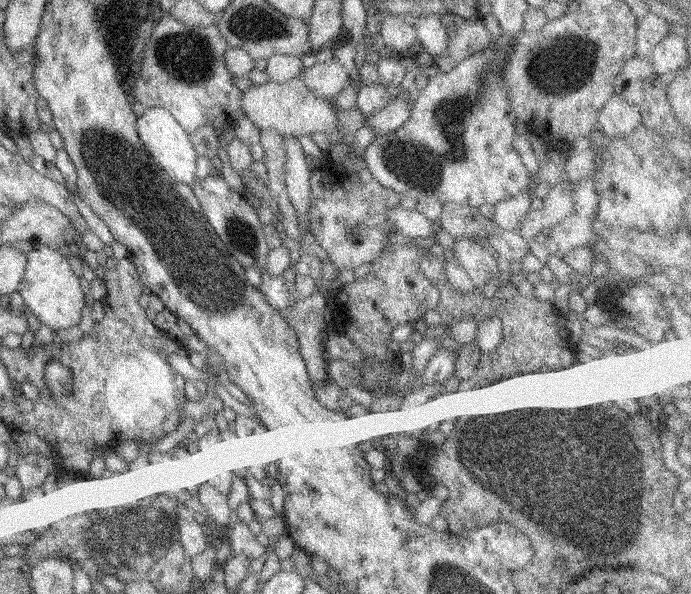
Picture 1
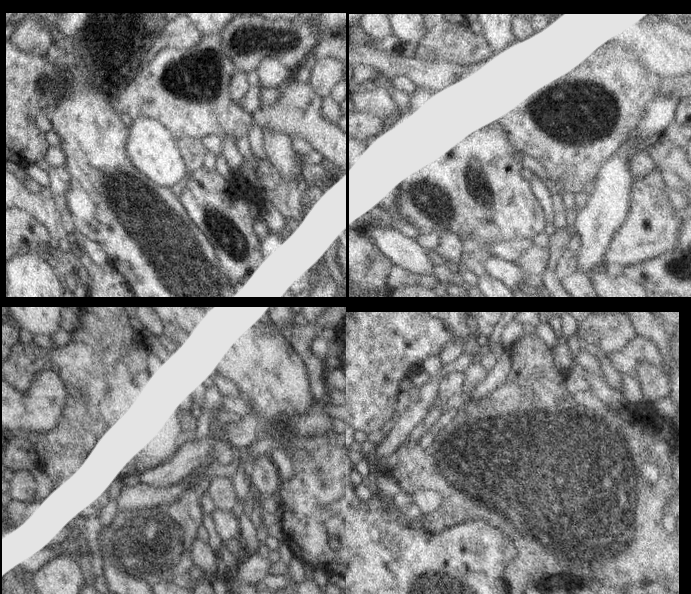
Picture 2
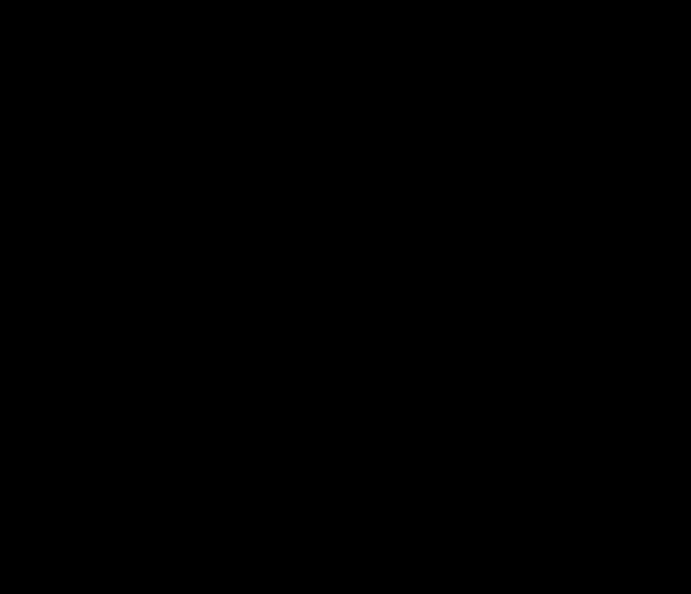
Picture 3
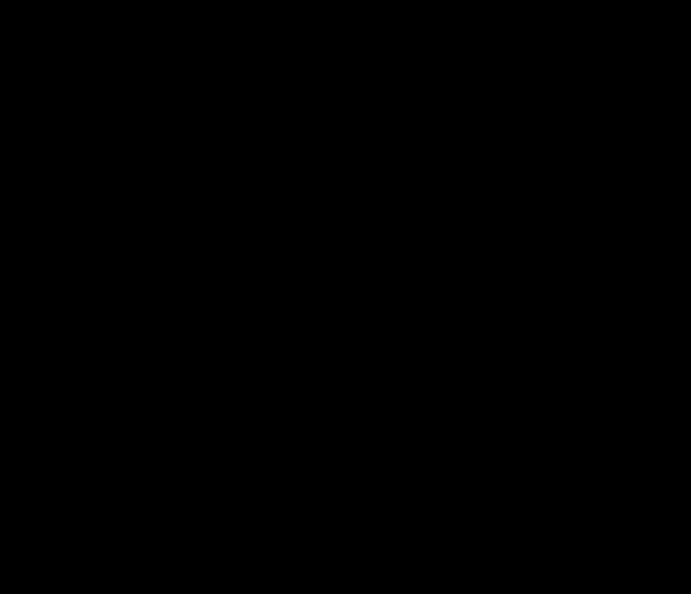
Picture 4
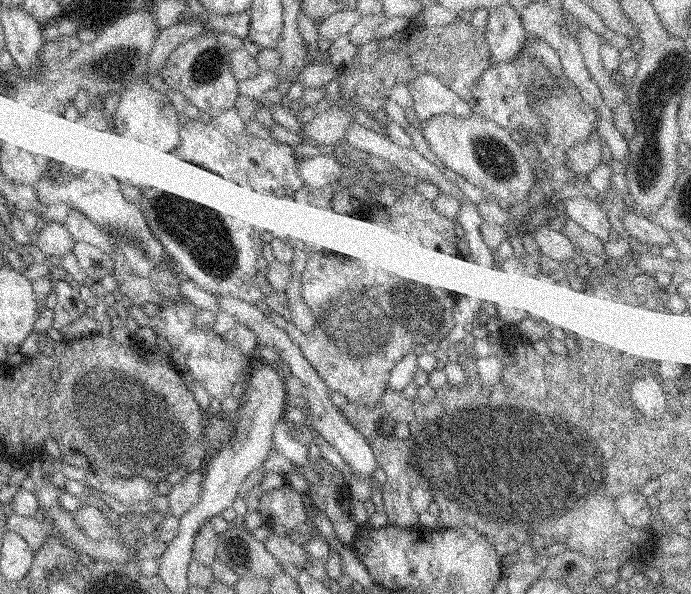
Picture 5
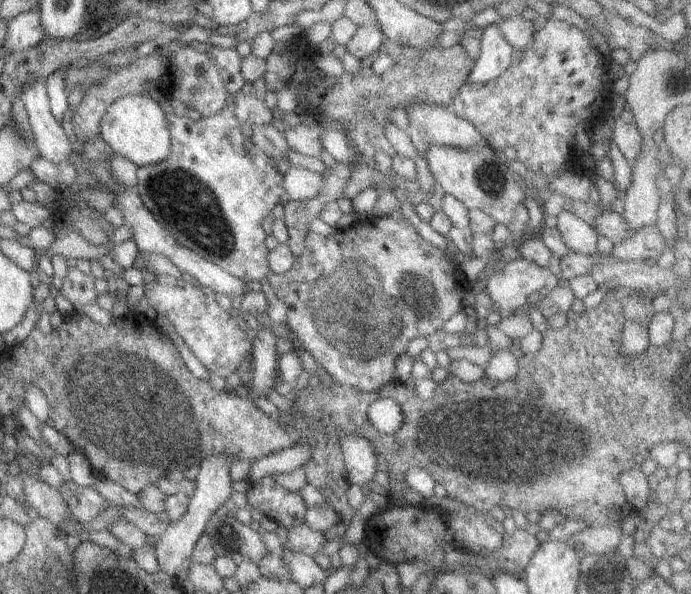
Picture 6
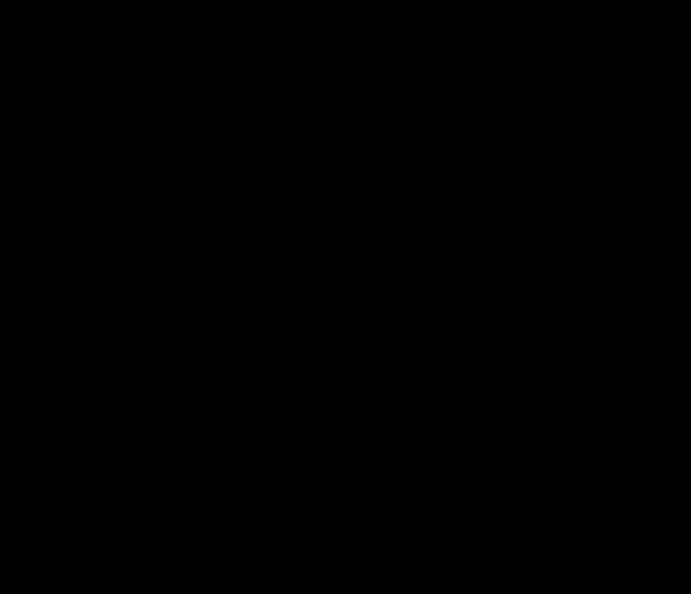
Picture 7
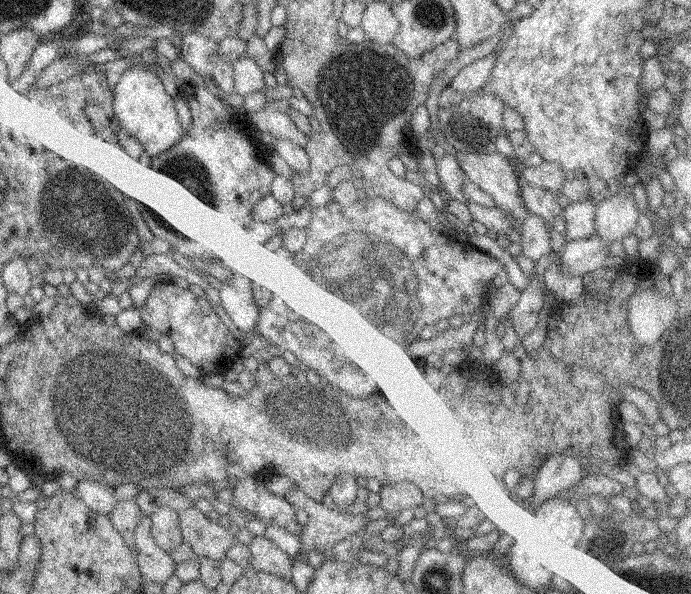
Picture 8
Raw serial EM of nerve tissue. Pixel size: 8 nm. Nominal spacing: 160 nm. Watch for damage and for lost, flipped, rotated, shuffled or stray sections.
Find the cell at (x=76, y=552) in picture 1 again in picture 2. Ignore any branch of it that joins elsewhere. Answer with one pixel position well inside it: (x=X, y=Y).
(x=153, y=545)

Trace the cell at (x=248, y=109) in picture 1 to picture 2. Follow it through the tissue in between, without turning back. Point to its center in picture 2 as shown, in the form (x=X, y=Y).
(x=297, y=112)

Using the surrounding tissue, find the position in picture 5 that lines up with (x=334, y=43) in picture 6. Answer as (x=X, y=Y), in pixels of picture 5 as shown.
(x=338, y=28)

